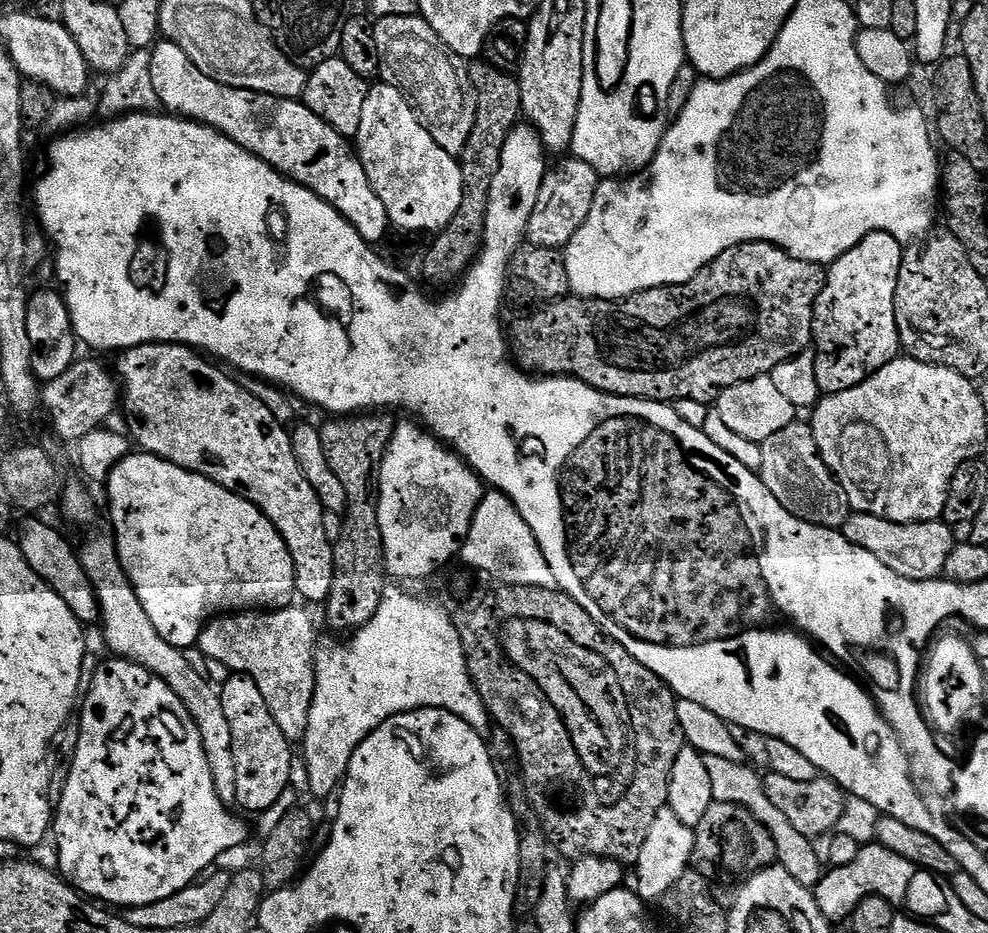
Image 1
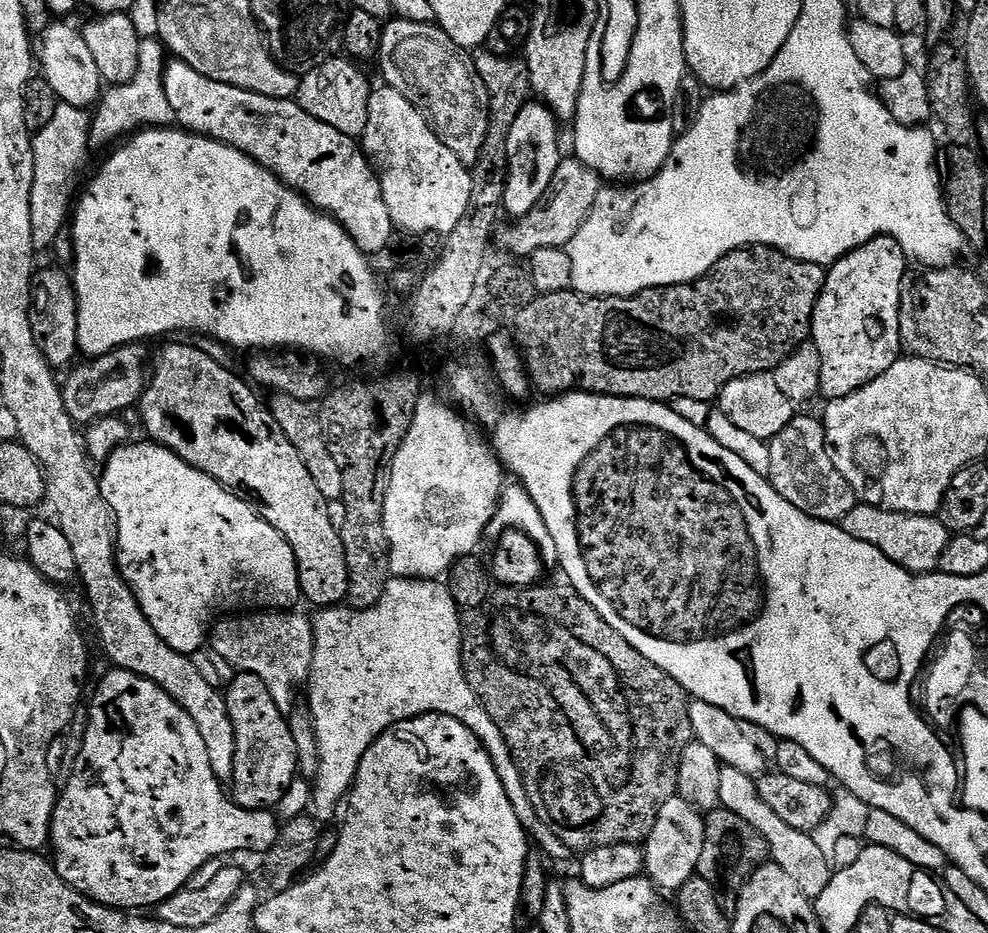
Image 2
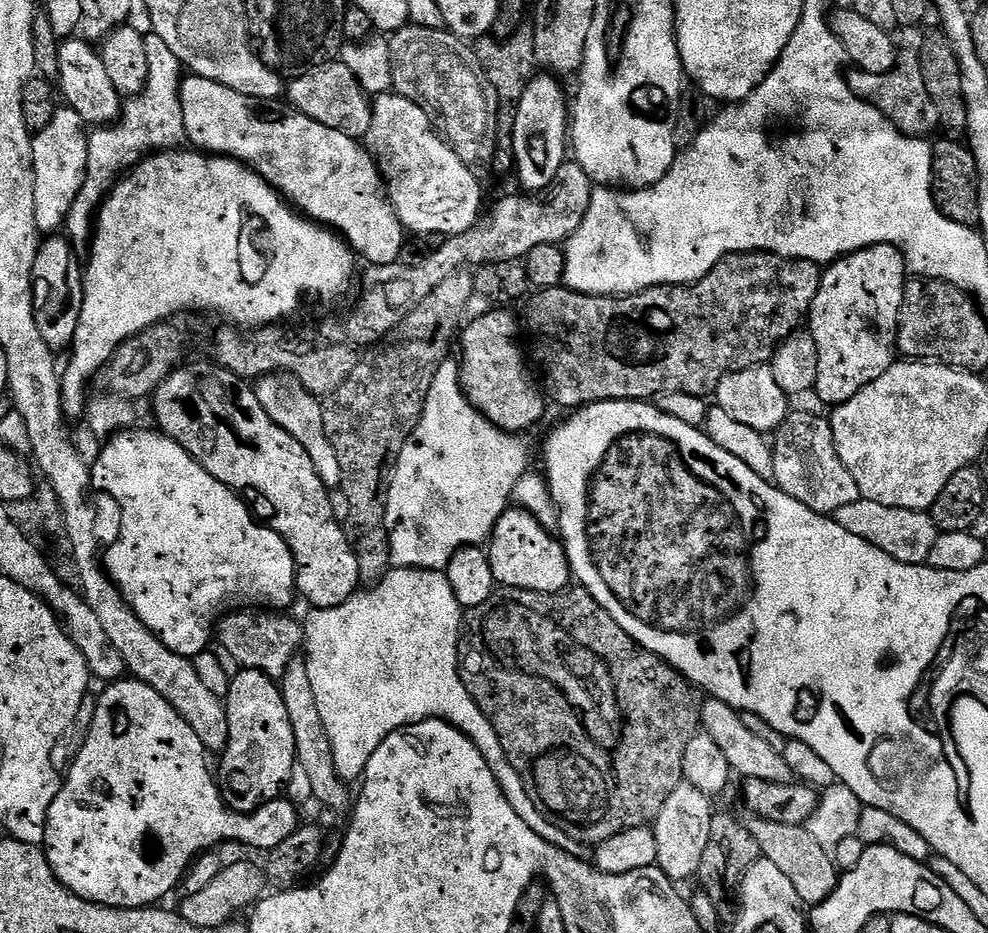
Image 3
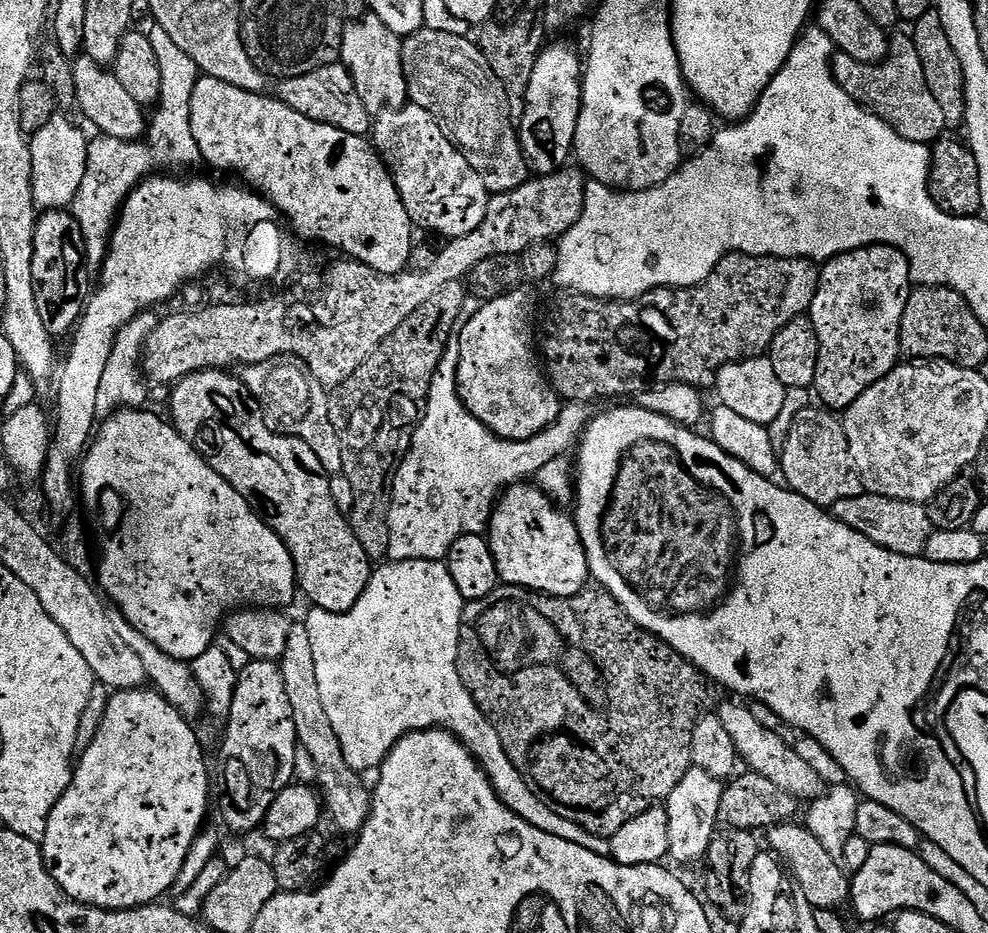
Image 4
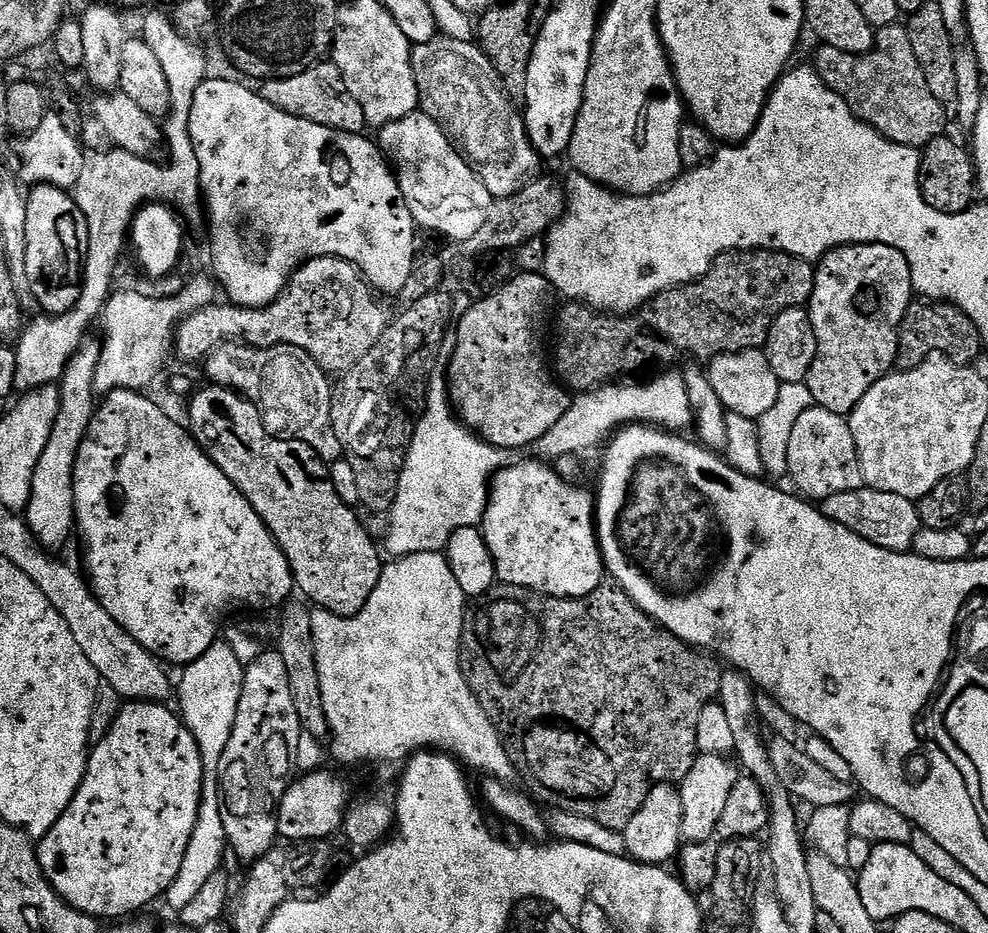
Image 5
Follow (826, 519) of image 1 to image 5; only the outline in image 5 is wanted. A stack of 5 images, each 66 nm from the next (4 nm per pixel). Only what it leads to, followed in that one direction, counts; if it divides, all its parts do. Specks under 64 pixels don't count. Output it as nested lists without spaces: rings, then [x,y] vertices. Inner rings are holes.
[[[819,406],[806,410],[794,422],[794,431],[790,433],[788,476],[796,483],[795,491],[812,502],[823,502],[834,494],[865,487],[847,419]]]

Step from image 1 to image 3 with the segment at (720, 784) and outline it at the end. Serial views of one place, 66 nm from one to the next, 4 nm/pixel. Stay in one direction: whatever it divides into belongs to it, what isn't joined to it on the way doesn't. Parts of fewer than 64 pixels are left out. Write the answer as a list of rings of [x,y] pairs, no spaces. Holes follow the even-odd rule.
[[[753,815],[751,819],[746,825],[758,842],[761,857],[774,862],[774,866],[778,866],[778,870],[782,870],[782,874],[790,878],[798,898],[805,905],[821,904],[838,886],[838,867],[833,853],[822,850],[822,846],[814,842],[814,838],[808,833],[807,827],[782,826],[782,822],[770,822],[757,815]]]

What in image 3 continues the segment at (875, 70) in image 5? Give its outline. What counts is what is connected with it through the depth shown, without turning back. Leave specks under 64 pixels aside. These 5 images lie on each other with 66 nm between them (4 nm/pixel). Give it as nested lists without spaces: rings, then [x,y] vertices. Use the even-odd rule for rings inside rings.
[[[901,51],[896,61],[896,67],[891,68],[886,74],[870,74],[852,70],[847,73],[846,79],[855,96],[877,108],[900,132],[904,132],[908,136],[928,138],[931,137],[932,131],[940,128],[938,106],[934,106],[934,102],[926,90],[926,78],[922,78],[920,57],[915,51]]]

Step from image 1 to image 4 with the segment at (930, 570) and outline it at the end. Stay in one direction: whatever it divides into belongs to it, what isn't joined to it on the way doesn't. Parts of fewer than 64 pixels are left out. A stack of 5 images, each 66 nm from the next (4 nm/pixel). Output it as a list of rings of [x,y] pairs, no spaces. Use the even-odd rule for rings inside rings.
[[[871,494],[842,498],[842,502],[832,505],[830,514],[842,522],[842,526],[850,526],[850,530],[870,538],[870,542],[903,556],[923,556],[926,542],[934,531],[925,505],[898,498],[882,498]]]

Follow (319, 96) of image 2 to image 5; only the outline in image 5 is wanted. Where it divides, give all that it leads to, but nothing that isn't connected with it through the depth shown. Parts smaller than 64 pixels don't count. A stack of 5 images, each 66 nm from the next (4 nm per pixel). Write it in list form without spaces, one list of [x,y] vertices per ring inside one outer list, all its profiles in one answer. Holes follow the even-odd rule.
[[[331,62],[317,64],[315,68],[306,70],[294,78],[263,81],[262,95],[266,102],[278,106],[278,110],[286,110],[286,114],[306,118],[306,122],[314,122],[318,126],[326,126],[339,132],[360,134],[365,131],[366,121],[362,106],[358,106],[358,98],[350,94],[342,74]]]

